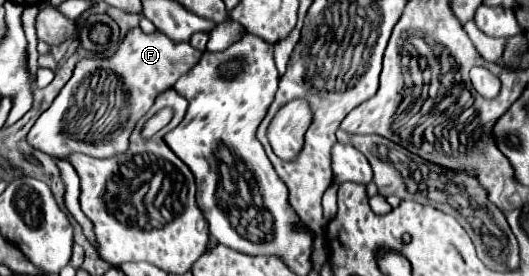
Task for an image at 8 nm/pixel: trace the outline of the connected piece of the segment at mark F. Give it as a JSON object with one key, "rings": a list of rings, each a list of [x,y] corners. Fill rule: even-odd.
{"rings":[[[141,27],[131,29],[111,57],[81,59],[77,63],[73,77],[55,97],[53,105],[31,127],[27,143],[53,159],[67,159],[71,153],[85,153],[97,159],[125,153],[131,131],[151,109],[157,95],[171,89],[201,55],[189,43],[175,43],[161,31],[145,35]],[[119,79],[127,91],[129,117],[119,117]]]}

